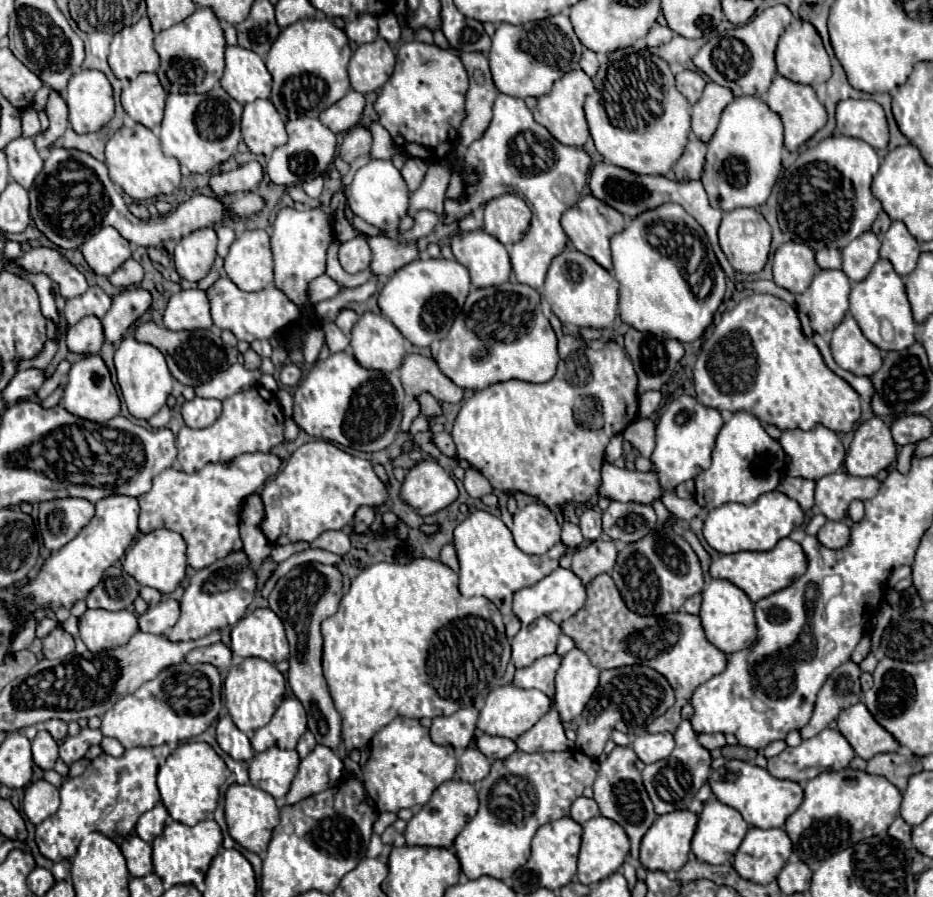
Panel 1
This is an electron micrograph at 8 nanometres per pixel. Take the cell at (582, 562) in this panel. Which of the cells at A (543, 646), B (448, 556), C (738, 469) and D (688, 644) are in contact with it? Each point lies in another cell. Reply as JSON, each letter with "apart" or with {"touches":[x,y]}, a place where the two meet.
{"A":"apart","B":"apart","C":"apart","D":{"touches":[596,576]}}

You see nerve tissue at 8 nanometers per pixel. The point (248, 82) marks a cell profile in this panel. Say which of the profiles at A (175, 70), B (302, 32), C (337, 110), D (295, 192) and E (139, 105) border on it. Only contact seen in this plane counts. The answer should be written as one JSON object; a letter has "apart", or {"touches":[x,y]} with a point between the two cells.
{"A":{"touches":[225,64]},"B":{"touches":[270,75]},"C":"apart","D":"apart","E":"apart"}

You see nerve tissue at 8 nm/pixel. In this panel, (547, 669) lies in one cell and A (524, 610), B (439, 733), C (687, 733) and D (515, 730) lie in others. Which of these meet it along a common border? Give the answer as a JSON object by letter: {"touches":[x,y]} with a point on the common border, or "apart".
{"A":"apart","B":"apart","C":"apart","D":{"touches":[542,691]}}

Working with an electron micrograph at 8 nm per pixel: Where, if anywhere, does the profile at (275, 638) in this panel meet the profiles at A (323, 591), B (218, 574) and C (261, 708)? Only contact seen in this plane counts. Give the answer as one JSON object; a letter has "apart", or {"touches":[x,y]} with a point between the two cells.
{"A":{"touches":[283,626]},"B":{"touches":[240,618]},"C":{"touches":[259,657]}}

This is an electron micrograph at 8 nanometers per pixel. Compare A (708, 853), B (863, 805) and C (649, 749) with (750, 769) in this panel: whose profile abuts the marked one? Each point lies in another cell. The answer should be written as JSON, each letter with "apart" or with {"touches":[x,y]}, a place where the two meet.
{"A":{"touches":[737,810]},"B":{"touches":[797,807]},"C":"apart"}

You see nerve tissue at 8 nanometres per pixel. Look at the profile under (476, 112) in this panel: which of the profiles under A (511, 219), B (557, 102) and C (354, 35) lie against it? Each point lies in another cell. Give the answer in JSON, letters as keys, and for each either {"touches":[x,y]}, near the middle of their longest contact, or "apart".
{"A":"apart","B":"apart","C":"apart"}

